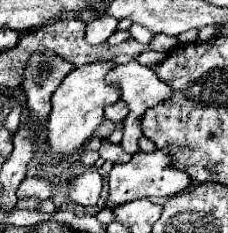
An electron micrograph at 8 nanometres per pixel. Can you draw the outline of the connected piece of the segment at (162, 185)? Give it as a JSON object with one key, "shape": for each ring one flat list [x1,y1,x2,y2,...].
{"shape":[[170,147,166,149,156,149,152,153,144,153,138,151,132,155,132,159,128,163,120,163,114,165,110,175,108,175,108,207,116,207,128,201,136,201,136,199,154,199,154,197,172,197,178,195,180,191,184,191,186,187,190,187,192,179,174,167,172,159,170,159]]}

